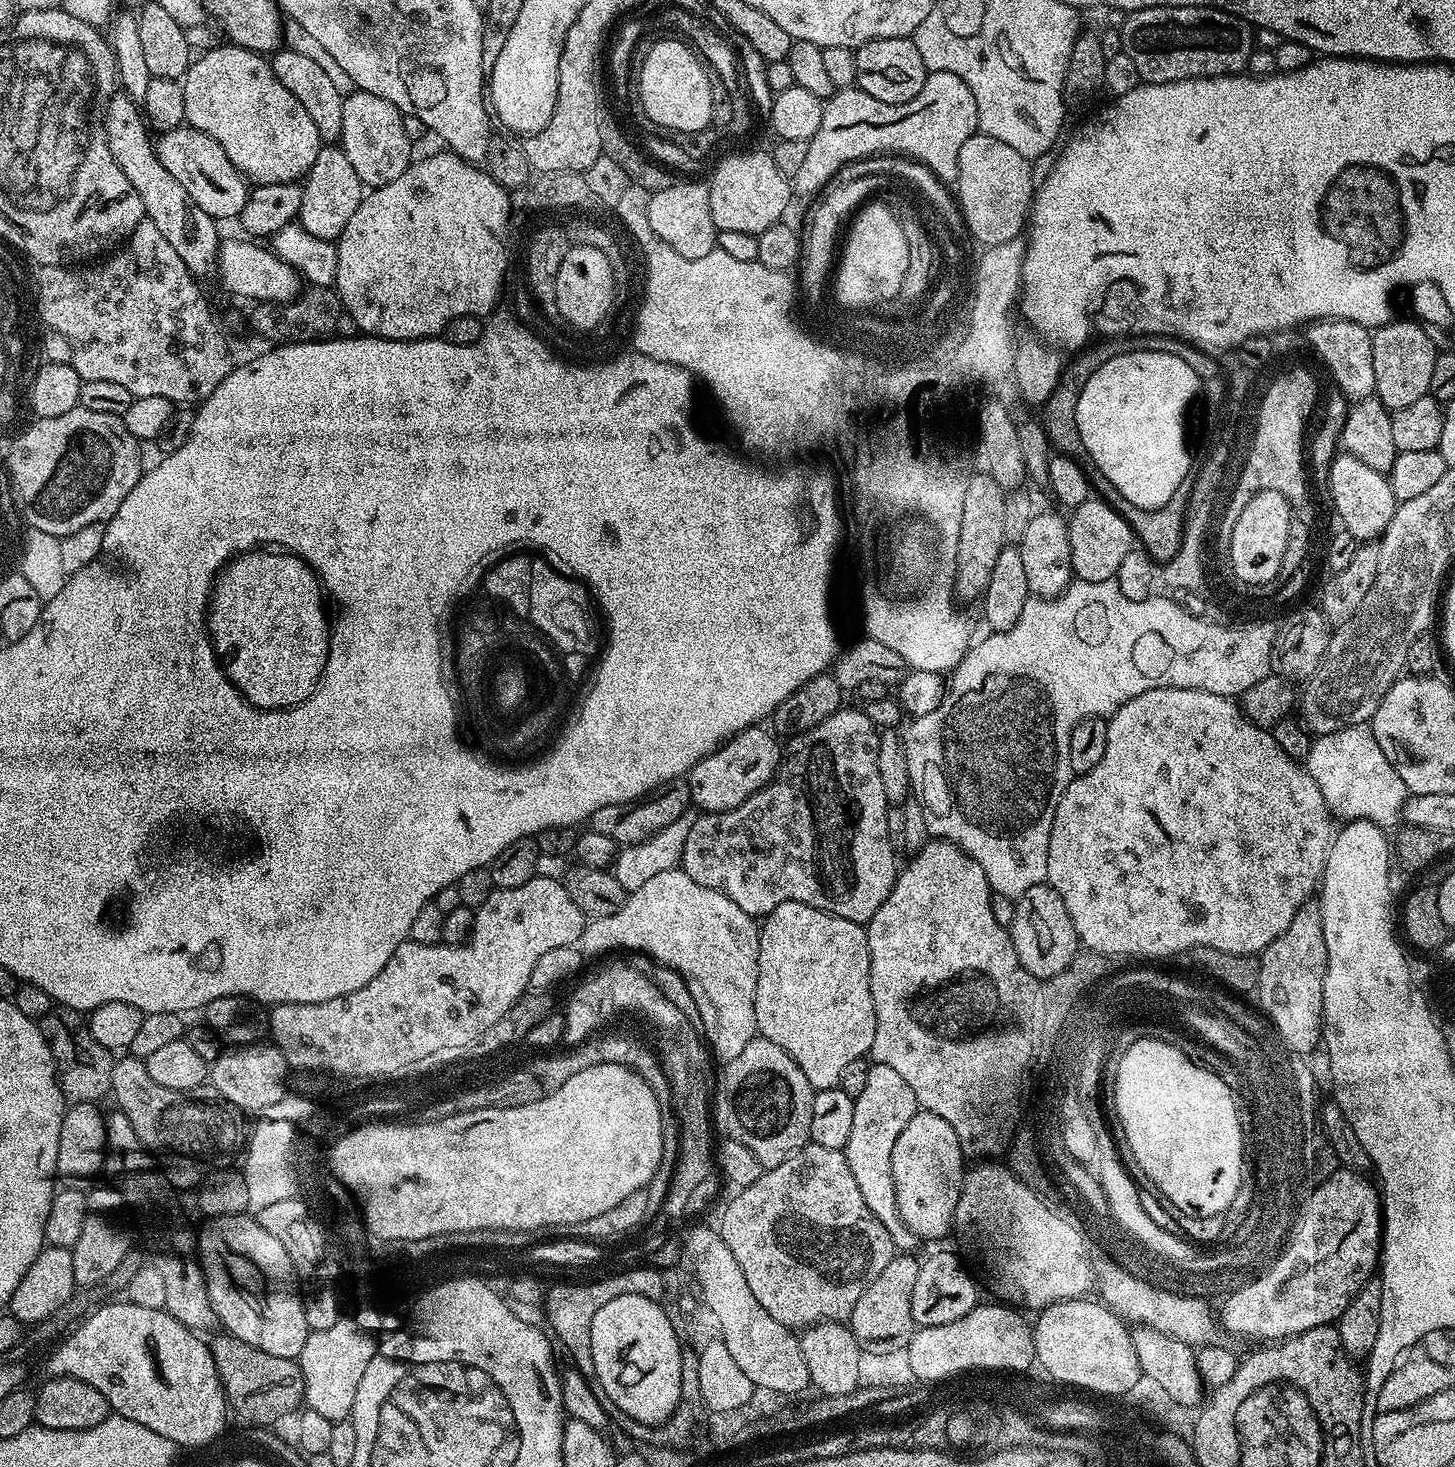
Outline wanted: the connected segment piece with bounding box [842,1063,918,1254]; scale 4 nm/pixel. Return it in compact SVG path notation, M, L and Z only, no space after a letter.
M873 1063L869 1067L862 1094L854 1100L854 1123L850 1130L850 1142L846 1142L842 1149L850 1166L850 1174L854 1174L854 1182L858 1182L862 1202L866 1202L870 1214L874 1214L877 1222L890 1234L893 1249L904 1254L917 1251L915 1248L918 1238L905 1226L898 1214L890 1156L894 1154L894 1142L898 1142L898 1134L906 1130L910 1118L914 1118L917 1110L914 1090L910 1090L909 1084L895 1070L890 1070L890 1066Z

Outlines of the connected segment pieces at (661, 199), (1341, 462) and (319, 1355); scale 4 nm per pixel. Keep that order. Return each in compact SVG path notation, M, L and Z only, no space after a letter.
M681 179L674 186L652 193L650 225L655 239L665 248L672 248L682 258L706 258L717 251L718 229L714 214L710 214L710 190L705 181Z
M1347 454L1333 456L1326 492L1332 495L1332 504L1340 515L1339 523L1360 542L1373 541L1383 533L1398 503L1388 485L1387 475L1381 469L1366 466L1366 462Z
M357 1311L353 1316L341 1315L330 1330L309 1331L306 1346L302 1346L298 1363L300 1377L304 1383L303 1403L310 1410L331 1420L347 1420L352 1415L354 1394L358 1394L358 1382L370 1358L374 1358L377 1346L372 1341L372 1316Z

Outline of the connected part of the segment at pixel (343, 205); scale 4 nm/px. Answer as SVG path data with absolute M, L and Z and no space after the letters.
M326 144L320 148L303 189L303 206L298 217L301 227L315 237L333 242L344 232L346 223L354 216L366 194L366 187L358 178L344 148L336 144Z

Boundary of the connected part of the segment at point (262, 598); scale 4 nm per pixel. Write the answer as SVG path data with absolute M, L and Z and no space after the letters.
M253 550L237 556L219 573L208 610L208 634L228 679L248 703L269 710L293 708L309 700L321 683L322 676L318 670L323 670L328 661L330 639L330 616L324 613L326 596L321 591L322 585L316 573L305 571L304 580L308 585L304 585L292 577L290 569L284 568L280 572L280 564L296 568L301 567L302 561L299 556L283 550Z

